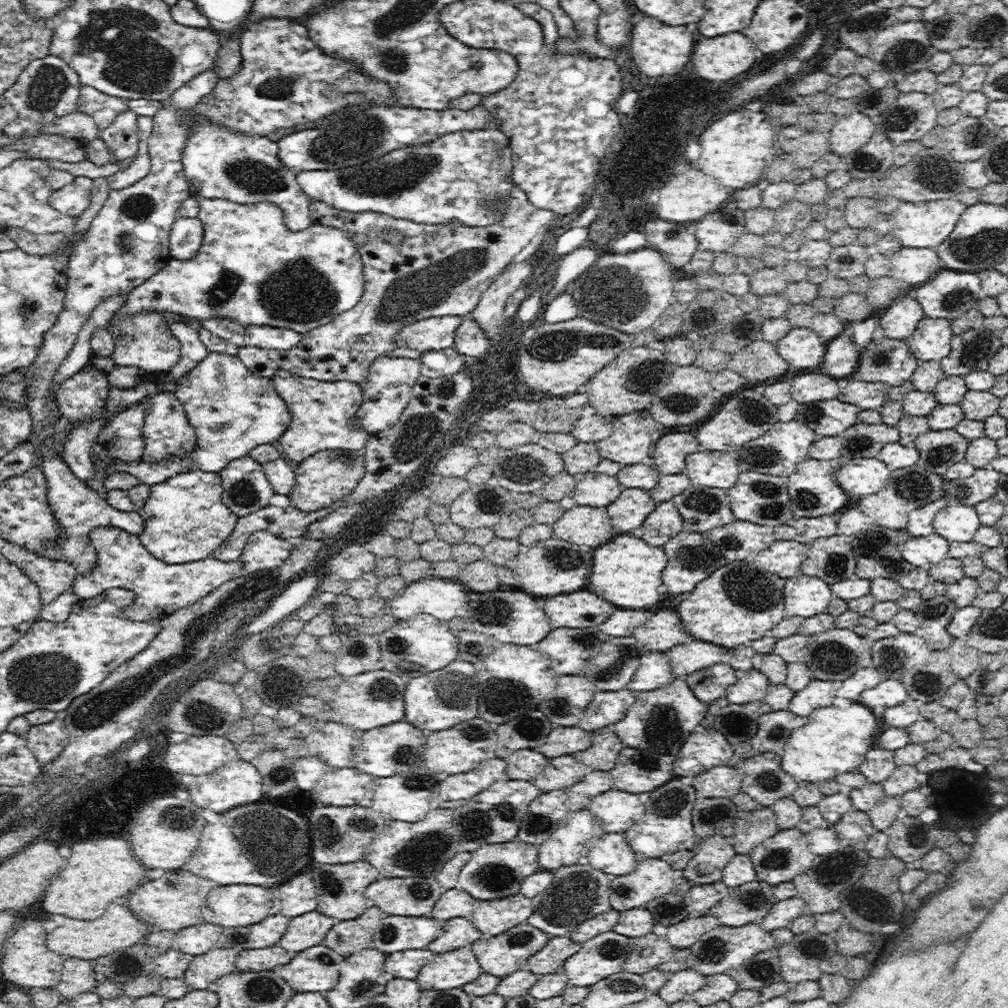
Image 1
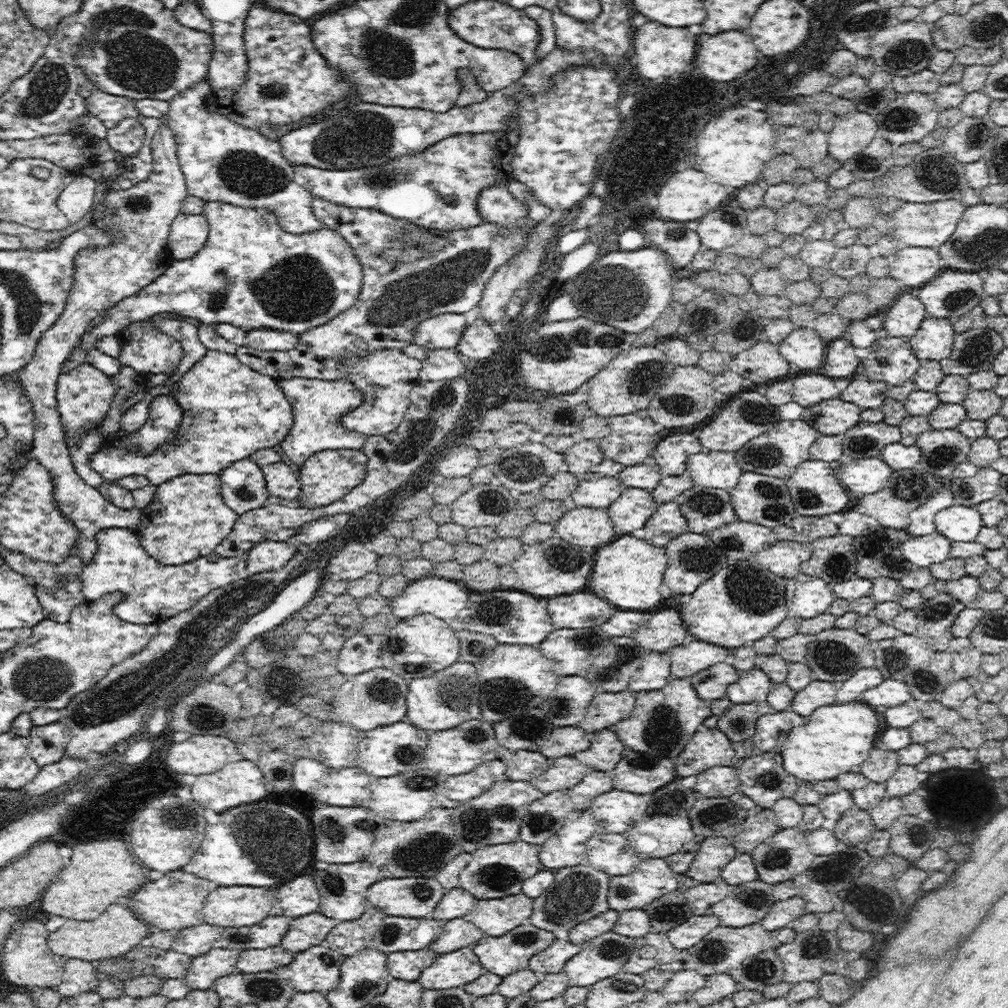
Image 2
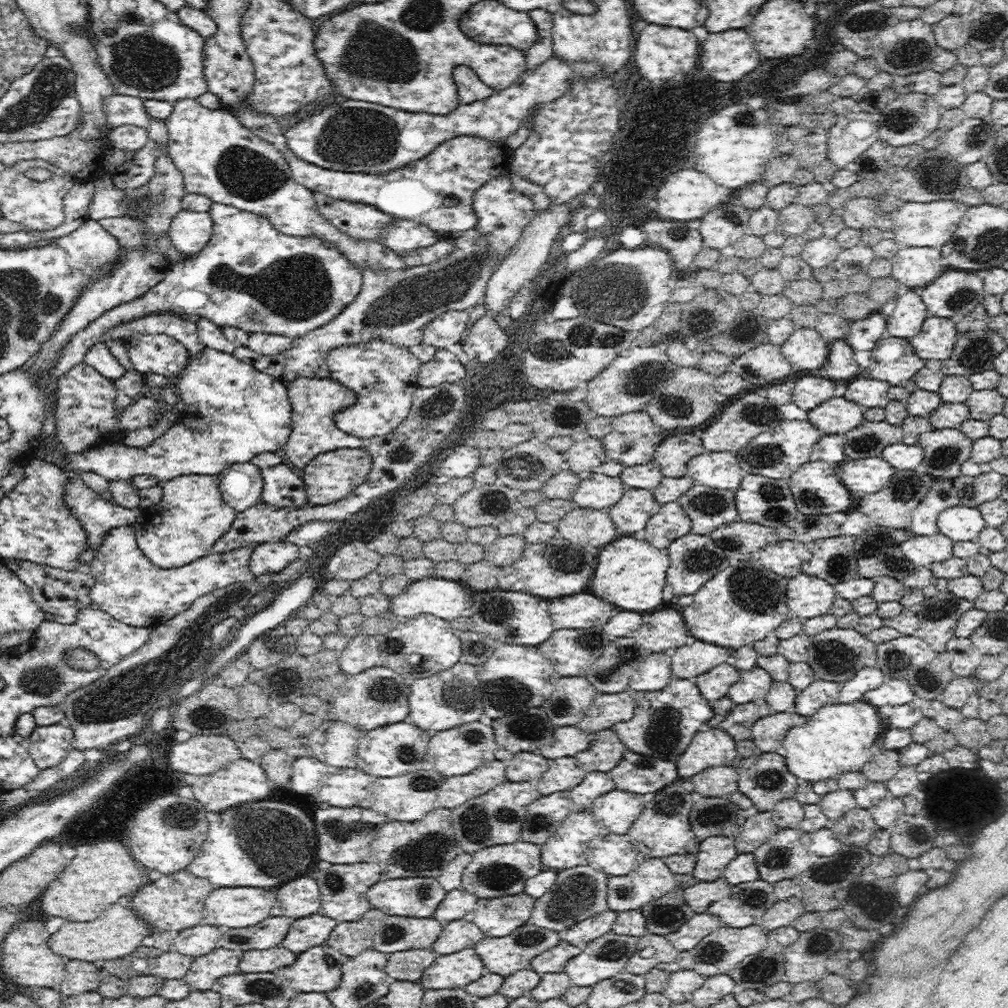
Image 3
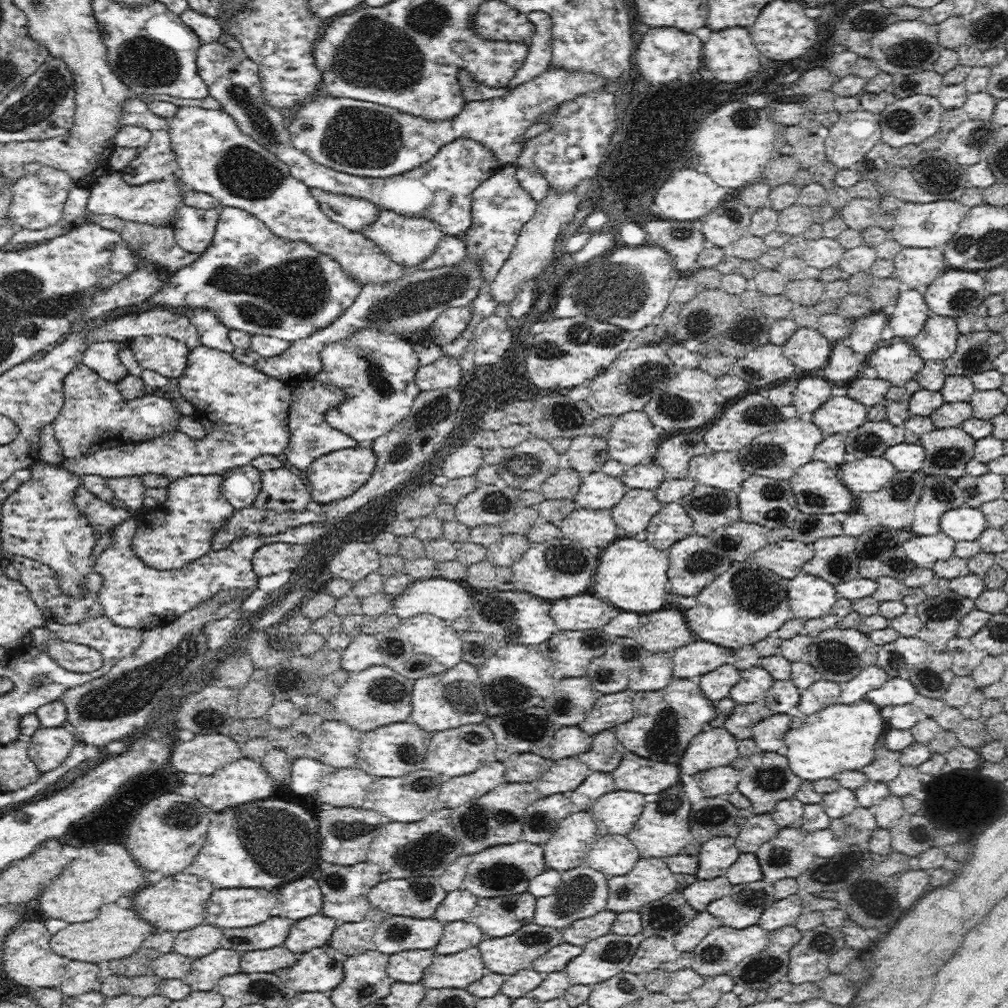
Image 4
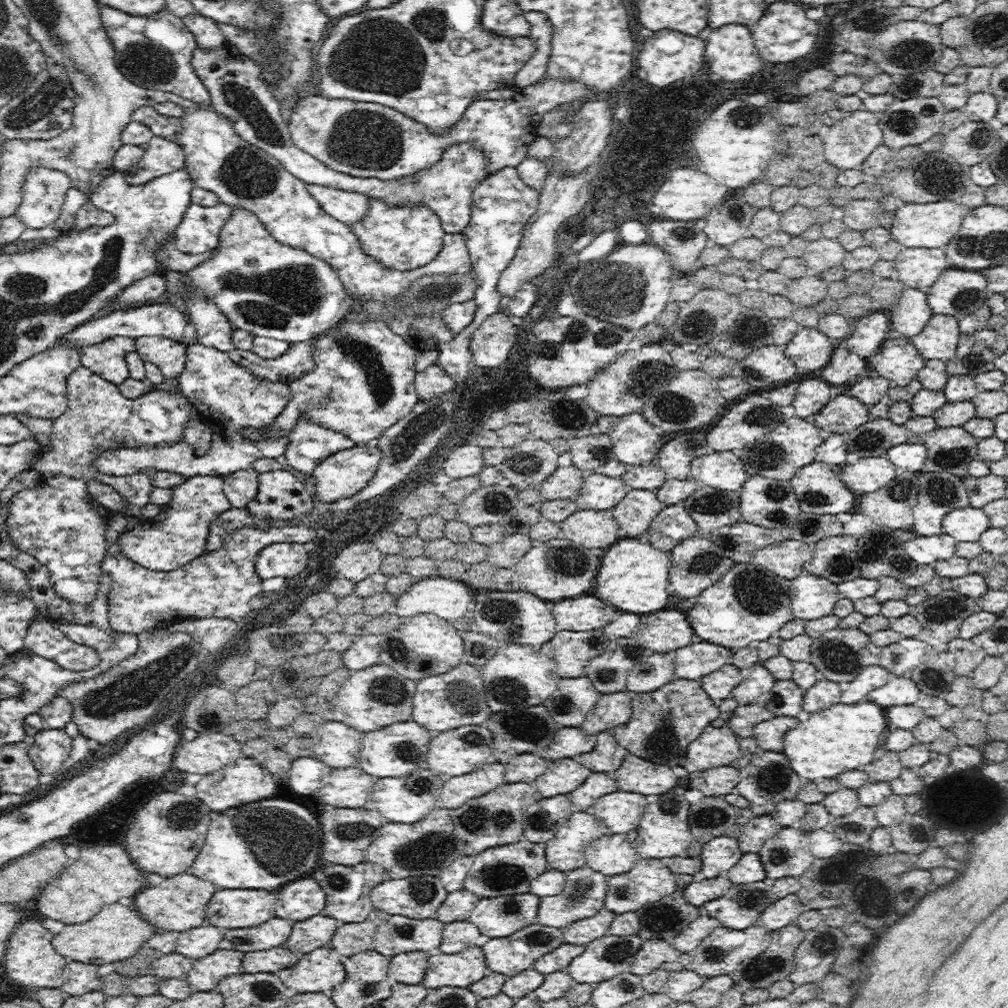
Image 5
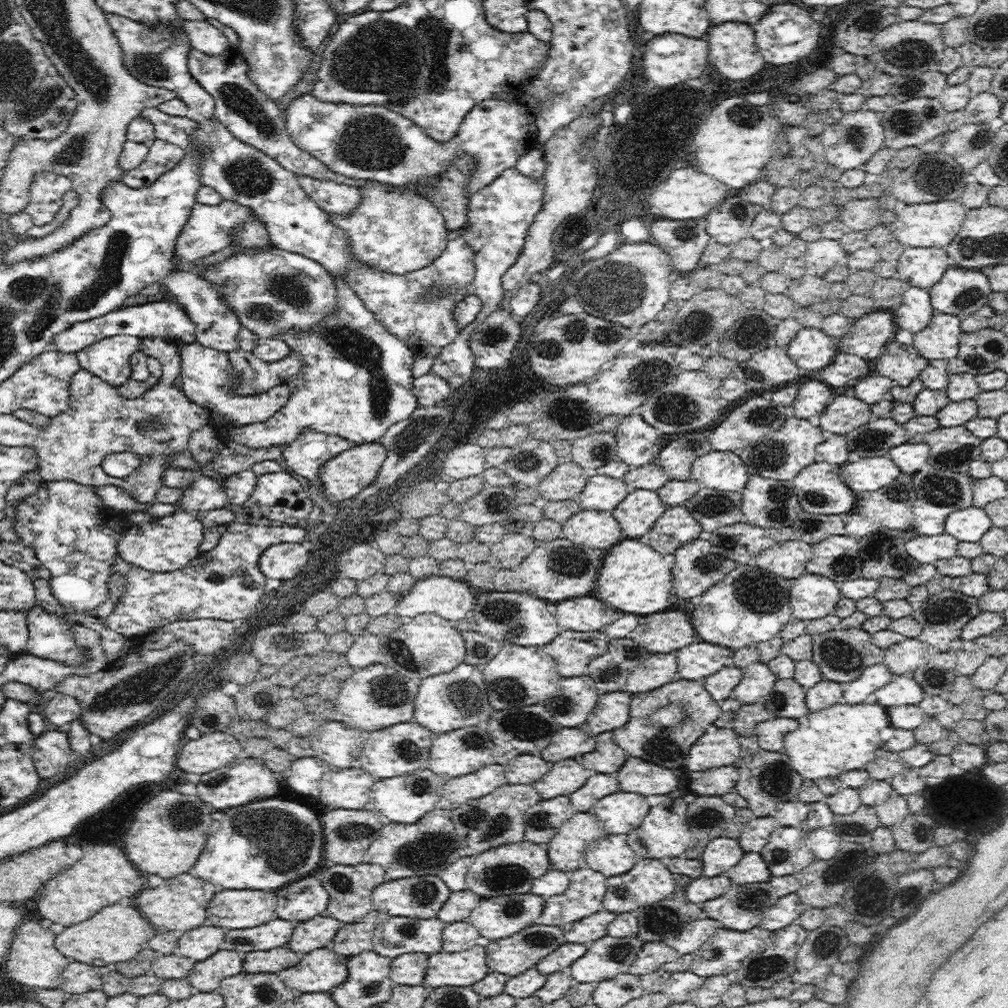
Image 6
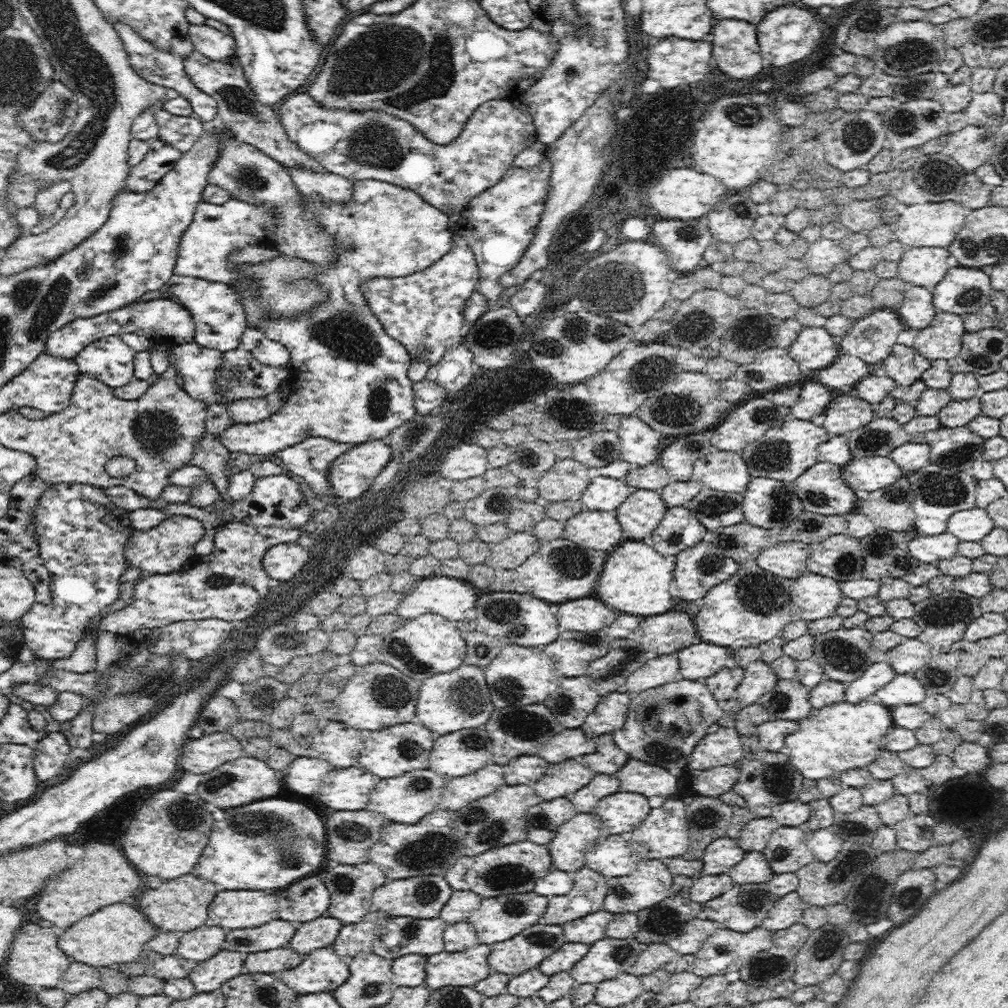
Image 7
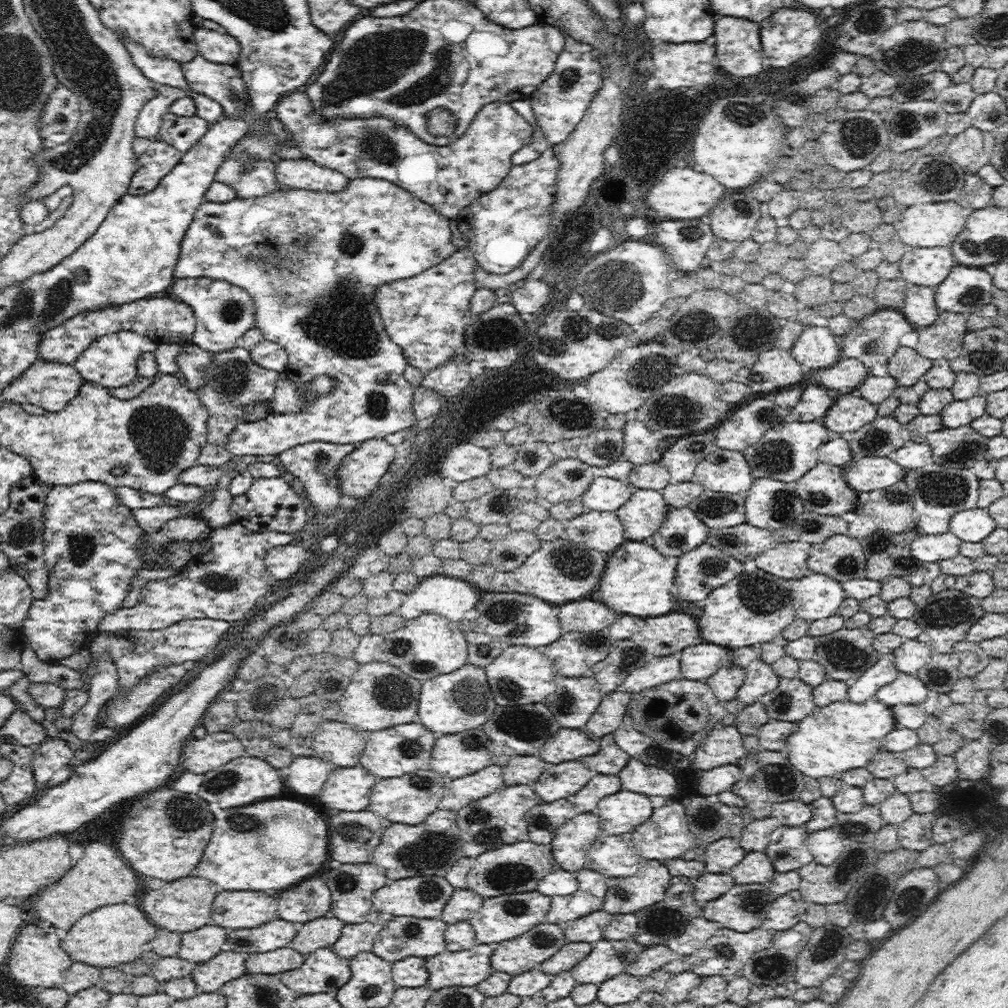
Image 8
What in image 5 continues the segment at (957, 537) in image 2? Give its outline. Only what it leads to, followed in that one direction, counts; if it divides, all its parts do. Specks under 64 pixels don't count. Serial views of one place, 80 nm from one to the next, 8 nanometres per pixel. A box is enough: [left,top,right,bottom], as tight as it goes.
[942,505,990,542]

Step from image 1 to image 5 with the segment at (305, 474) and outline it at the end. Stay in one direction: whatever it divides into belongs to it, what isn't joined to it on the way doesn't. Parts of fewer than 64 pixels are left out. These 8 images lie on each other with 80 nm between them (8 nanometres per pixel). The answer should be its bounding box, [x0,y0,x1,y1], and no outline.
[312,444,380,502]

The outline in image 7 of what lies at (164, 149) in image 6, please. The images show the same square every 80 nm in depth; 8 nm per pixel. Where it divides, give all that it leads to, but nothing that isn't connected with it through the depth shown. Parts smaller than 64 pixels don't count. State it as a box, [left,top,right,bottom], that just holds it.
[126,138,183,192]

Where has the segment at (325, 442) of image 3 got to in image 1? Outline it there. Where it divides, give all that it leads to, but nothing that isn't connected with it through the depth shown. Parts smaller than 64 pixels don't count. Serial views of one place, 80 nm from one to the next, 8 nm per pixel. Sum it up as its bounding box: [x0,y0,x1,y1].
[270,369,371,463]

